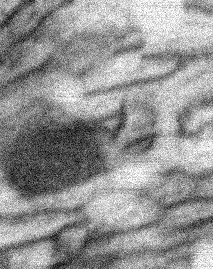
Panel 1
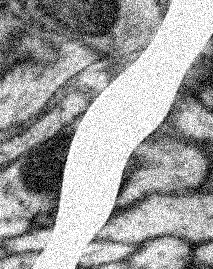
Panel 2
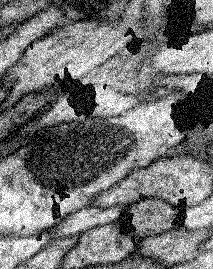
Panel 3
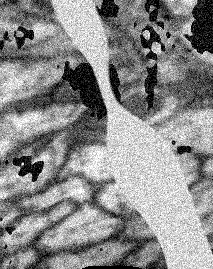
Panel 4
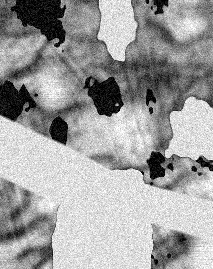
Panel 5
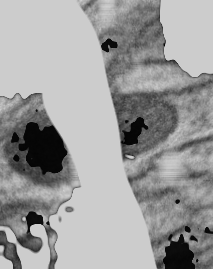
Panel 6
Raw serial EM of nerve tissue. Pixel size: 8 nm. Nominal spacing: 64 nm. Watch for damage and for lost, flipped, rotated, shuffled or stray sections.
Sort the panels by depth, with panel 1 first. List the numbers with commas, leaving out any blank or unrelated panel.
1, 6, 3, 2, 4, 5

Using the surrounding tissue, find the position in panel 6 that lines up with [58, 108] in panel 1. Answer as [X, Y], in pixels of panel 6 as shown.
[119, 76]

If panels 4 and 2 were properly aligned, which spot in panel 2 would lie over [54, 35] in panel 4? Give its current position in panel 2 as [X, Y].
[56, 51]

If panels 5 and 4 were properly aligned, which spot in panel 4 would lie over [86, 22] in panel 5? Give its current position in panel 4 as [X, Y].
[124, 62]

